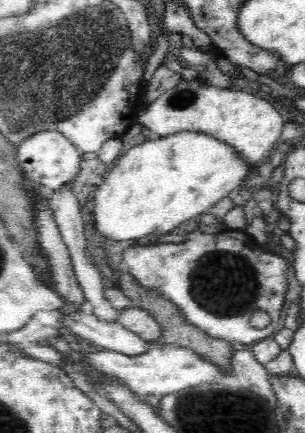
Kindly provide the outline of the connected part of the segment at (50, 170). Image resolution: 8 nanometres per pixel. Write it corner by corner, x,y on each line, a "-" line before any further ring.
44,130
27,137
17,146
17,166
25,177
34,180
42,188
50,188
56,191
66,184
72,183
81,171
81,152
72,141
68,140
58,130

